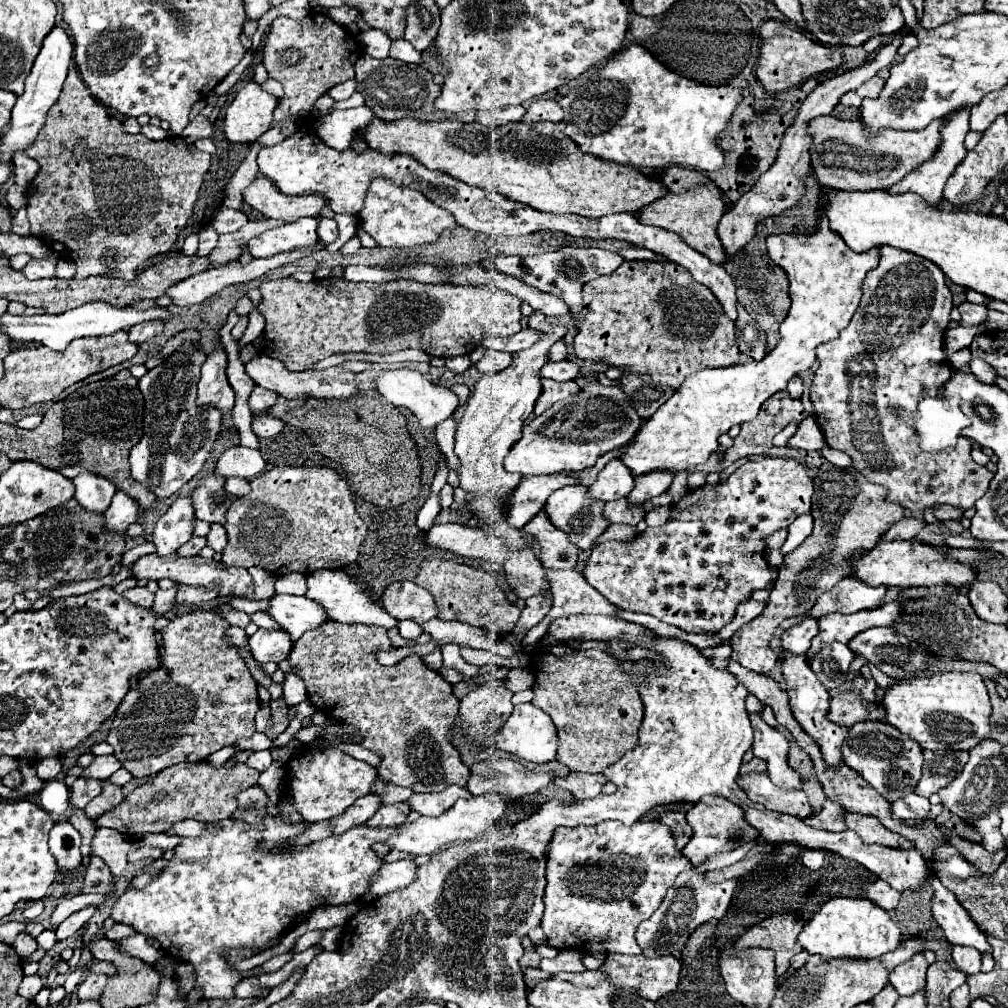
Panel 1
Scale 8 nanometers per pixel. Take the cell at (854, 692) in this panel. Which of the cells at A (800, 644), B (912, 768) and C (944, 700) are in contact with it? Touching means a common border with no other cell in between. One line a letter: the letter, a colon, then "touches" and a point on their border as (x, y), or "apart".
A: apart
B: touches (862, 722)
C: touches (882, 704)

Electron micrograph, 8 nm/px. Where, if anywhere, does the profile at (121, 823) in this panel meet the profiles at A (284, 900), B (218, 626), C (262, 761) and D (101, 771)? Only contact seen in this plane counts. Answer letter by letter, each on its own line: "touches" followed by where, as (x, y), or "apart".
A: touches (241, 791)
B: touches (176, 763)
C: touches (252, 767)
D: apart

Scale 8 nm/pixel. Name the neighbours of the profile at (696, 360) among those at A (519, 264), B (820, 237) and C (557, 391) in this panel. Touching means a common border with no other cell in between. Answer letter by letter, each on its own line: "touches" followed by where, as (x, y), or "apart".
A: touches (593, 279)
B: touches (706, 368)
C: apart

